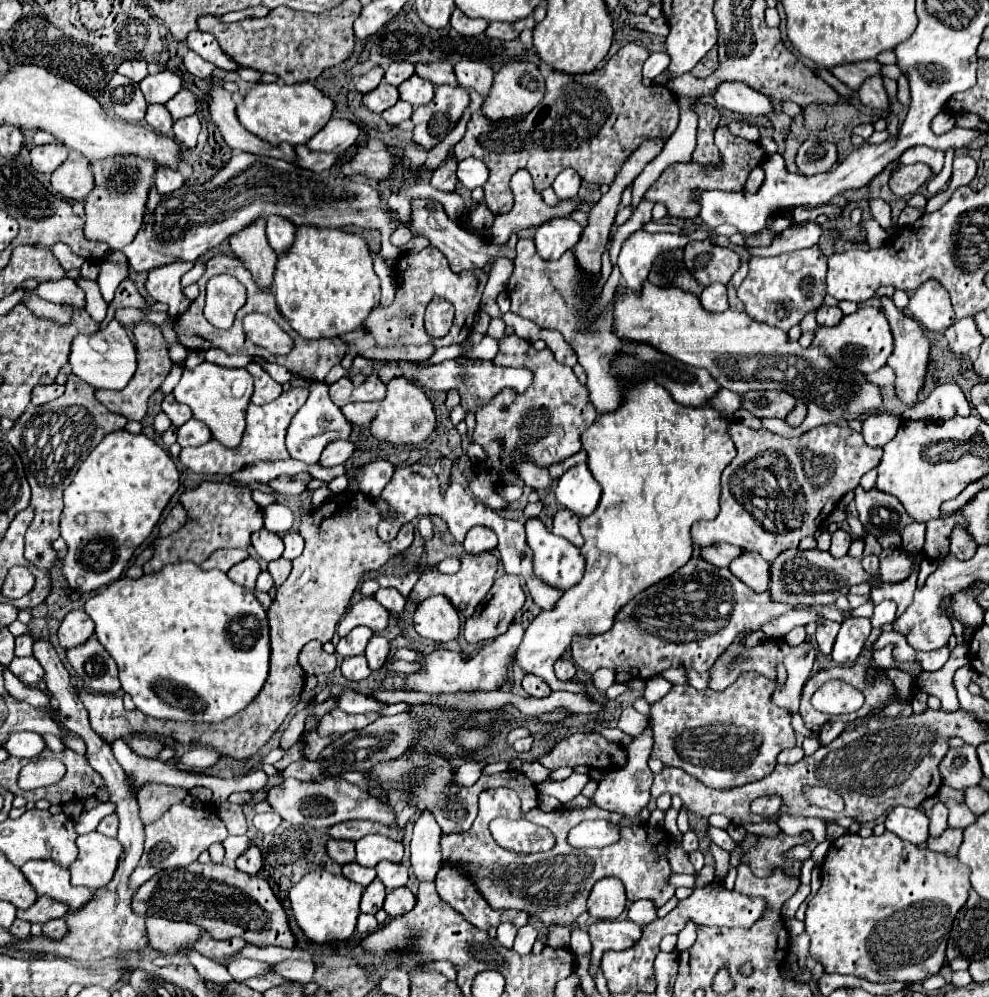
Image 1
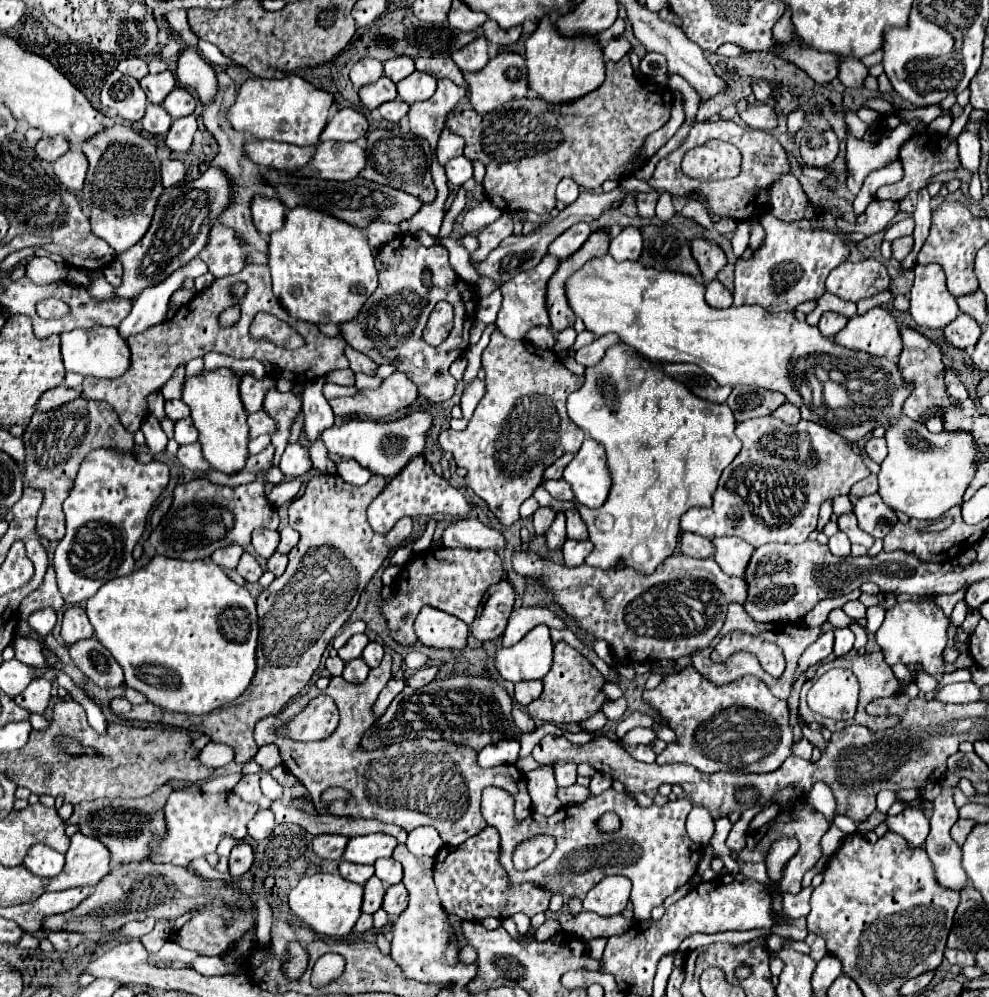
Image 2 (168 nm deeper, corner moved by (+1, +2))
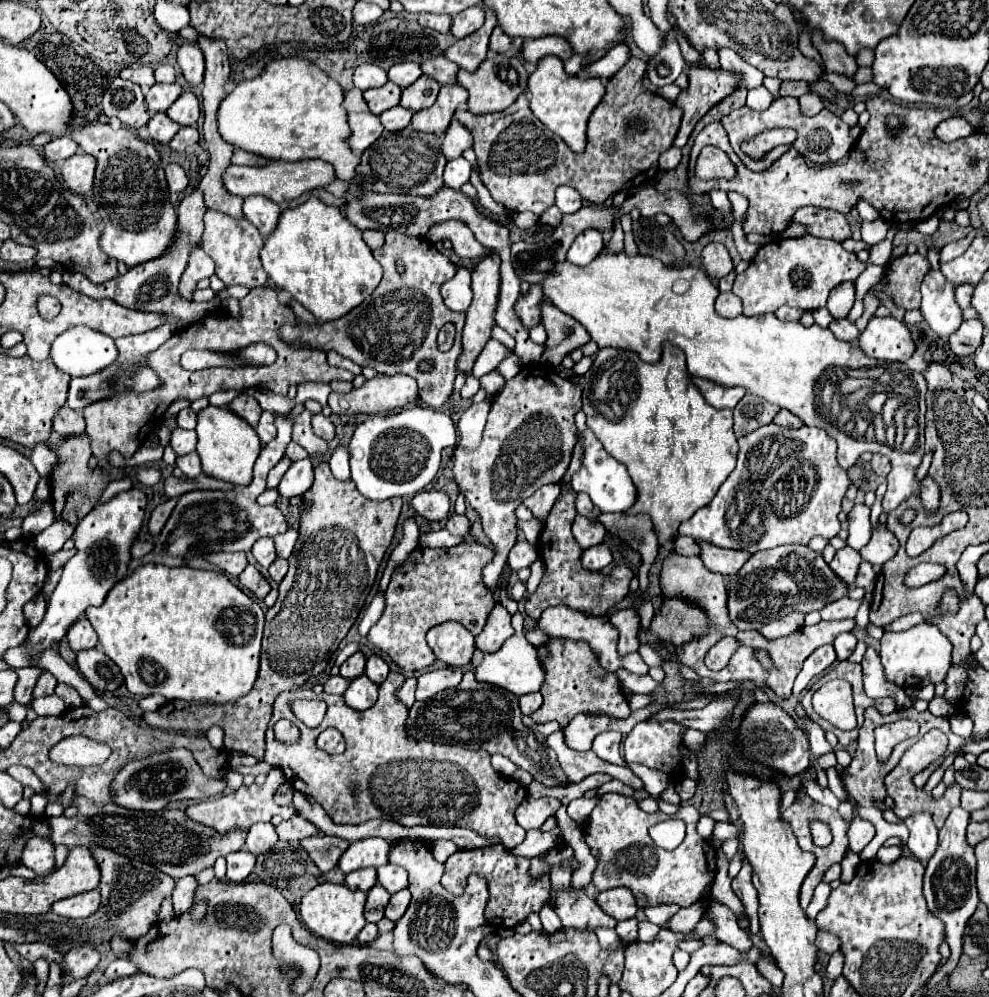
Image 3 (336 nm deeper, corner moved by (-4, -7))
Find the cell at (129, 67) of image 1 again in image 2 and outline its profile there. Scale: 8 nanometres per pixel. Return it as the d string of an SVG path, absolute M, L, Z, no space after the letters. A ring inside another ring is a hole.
M130 57L130 59L124 59L118 63L118 71L124 73L124 75L132 75L134 79L142 79L148 75L148 67L146 67L146 61L144 59L138 59L138 57Z

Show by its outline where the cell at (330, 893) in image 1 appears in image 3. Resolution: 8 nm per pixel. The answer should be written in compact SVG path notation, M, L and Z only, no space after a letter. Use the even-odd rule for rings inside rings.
M323 882L323 884L317 884L311 892L307 892L301 898L299 914L305 922L305 926L313 934L317 934L329 942L335 942L335 944L351 944L357 938L359 930L367 924L363 918L365 898L367 898L365 892L353 892L345 884Z

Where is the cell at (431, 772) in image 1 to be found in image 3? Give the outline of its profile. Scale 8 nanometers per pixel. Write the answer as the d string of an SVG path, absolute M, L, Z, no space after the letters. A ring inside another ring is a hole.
M391 672L387 680L379 686L379 698L369 710L353 710L345 704L341 696L335 694L315 694L309 688L299 688L291 692L281 692L273 706L273 718L269 722L267 740L265 740L265 762L269 762L275 768L281 768L285 774L285 780L299 792L315 798L325 812L333 818L337 824L363 824L367 820L385 818L399 822L401 826L413 828L413 826L459 826L469 828L477 832L483 838L499 840L507 850L513 850L525 840L525 830L515 820L517 806L527 798L527 788L519 784L513 778L499 776L493 766L489 764L489 754L485 750L467 750L463 746L437 746L431 742L415 742L407 740L403 732L403 724L407 720L407 708L399 704L399 700L393 696L395 690L403 684L403 676L397 672ZM293 700L325 700L327 702L327 714L325 720L317 728L305 726L291 710ZM281 718L291 720L301 730L301 740L295 746L283 746L273 738L273 724ZM327 726L337 728L347 742L347 750L343 754L327 754L323 750L315 748L315 738L319 732L323 732Z

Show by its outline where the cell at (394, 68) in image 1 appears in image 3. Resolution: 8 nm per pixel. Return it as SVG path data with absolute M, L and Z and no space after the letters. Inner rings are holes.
M403 62L403 64L391 66L387 74L389 74L389 80L391 80L391 82L395 82L395 84L401 86L401 88L407 88L407 86L411 86L423 72L421 72L421 68L419 68L417 62Z

